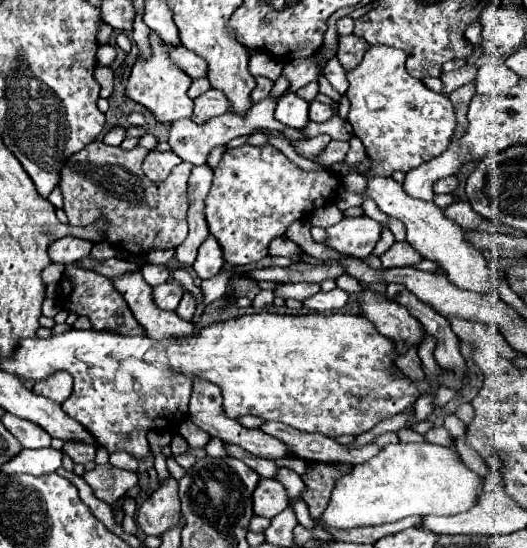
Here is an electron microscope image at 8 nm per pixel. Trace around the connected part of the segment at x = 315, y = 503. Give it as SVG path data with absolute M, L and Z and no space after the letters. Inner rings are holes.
M309 463L307 465L307 471L301 475L301 479L305 481L305 491L301 493L301 497L309 505L309 513L313 519L319 519L323 515L323 511L329 505L331 491L337 479L349 473L351 469L353 465L343 467L335 463Z

